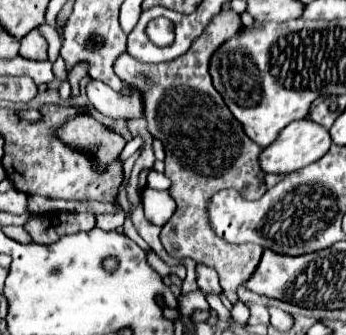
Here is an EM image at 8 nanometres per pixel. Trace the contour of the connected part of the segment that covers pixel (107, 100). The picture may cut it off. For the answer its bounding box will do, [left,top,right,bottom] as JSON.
[87,80,141,120]

